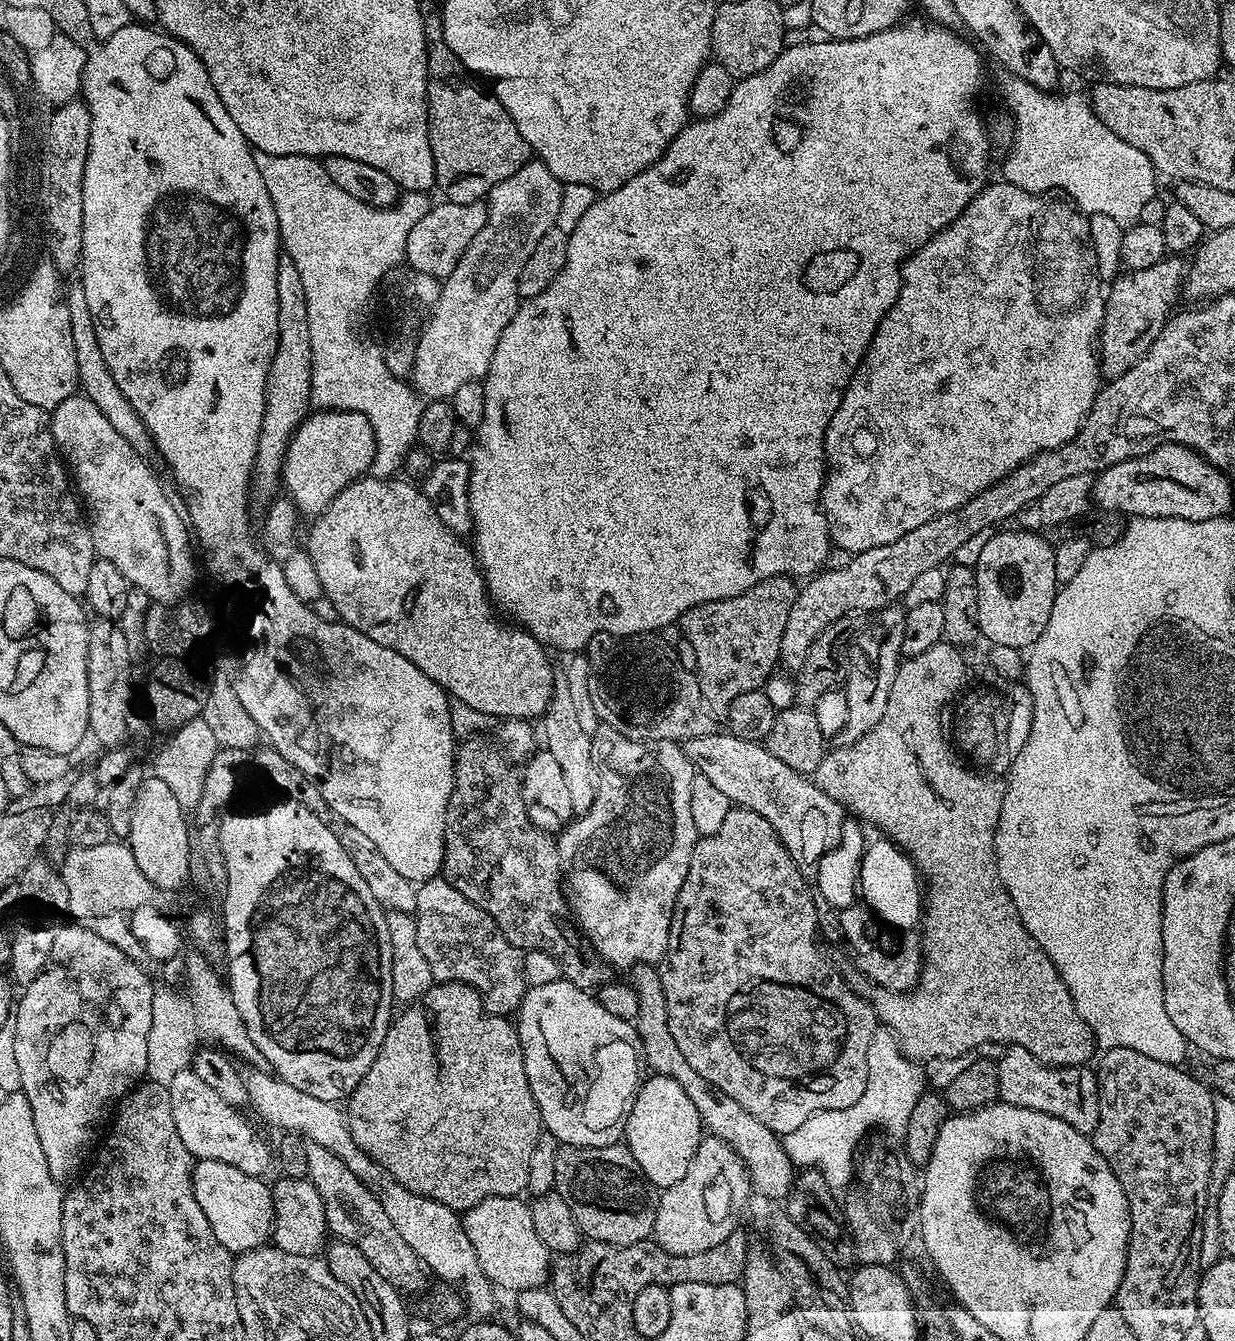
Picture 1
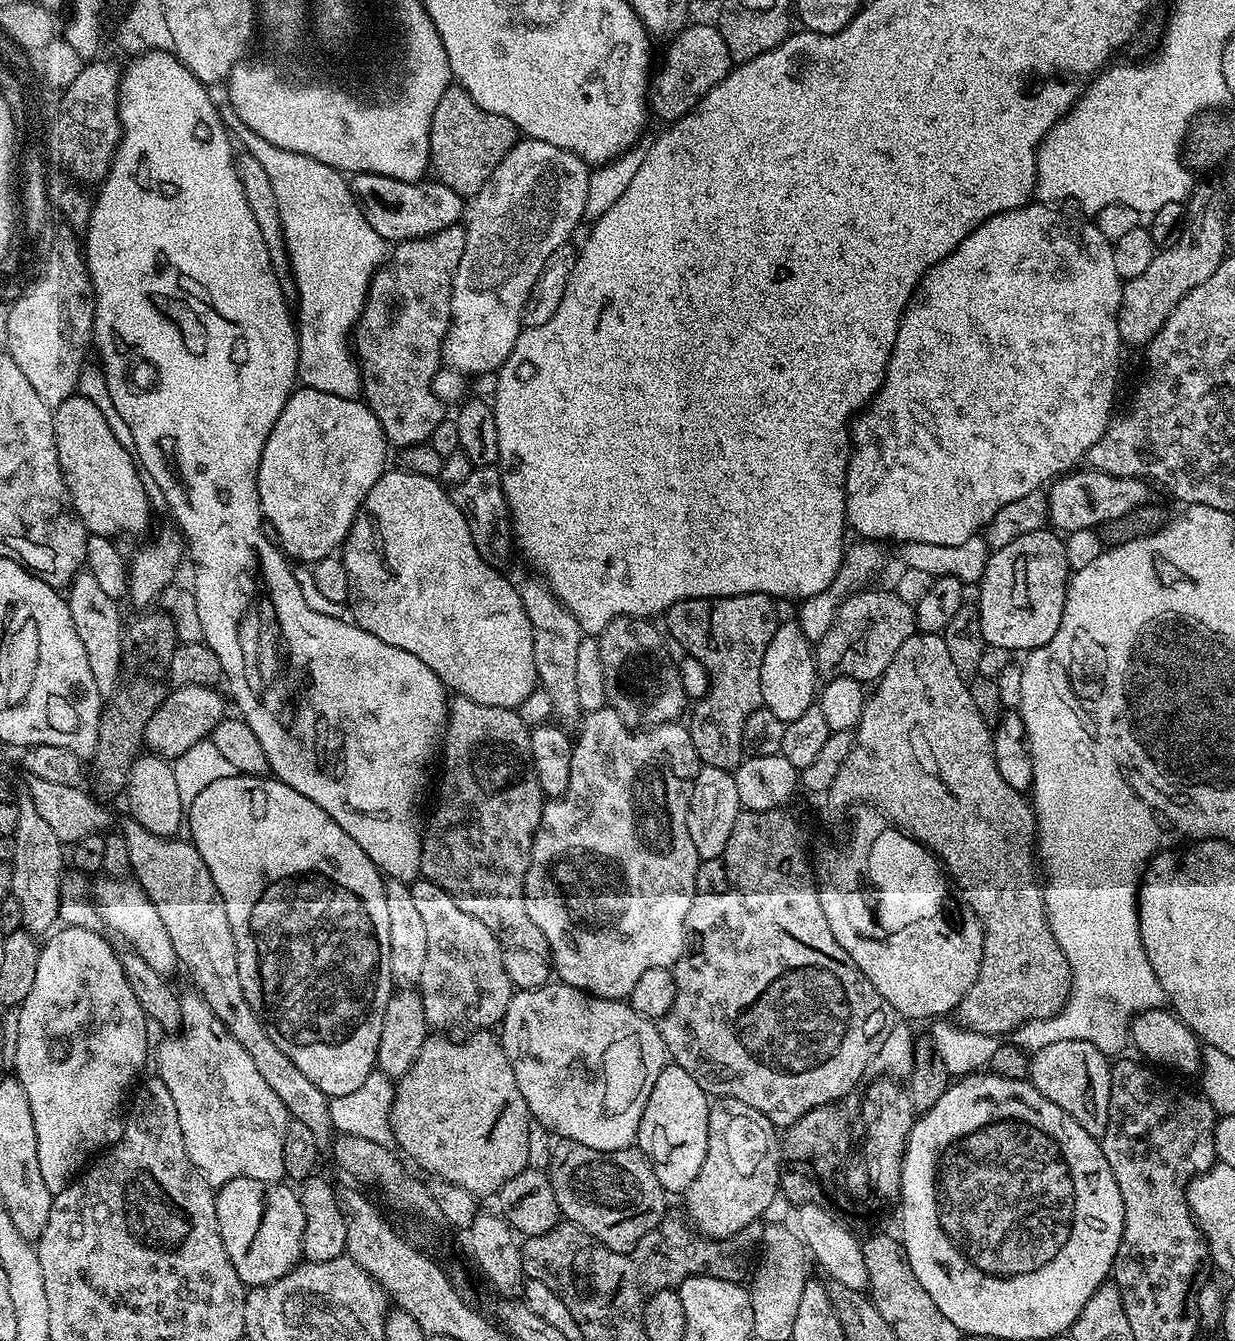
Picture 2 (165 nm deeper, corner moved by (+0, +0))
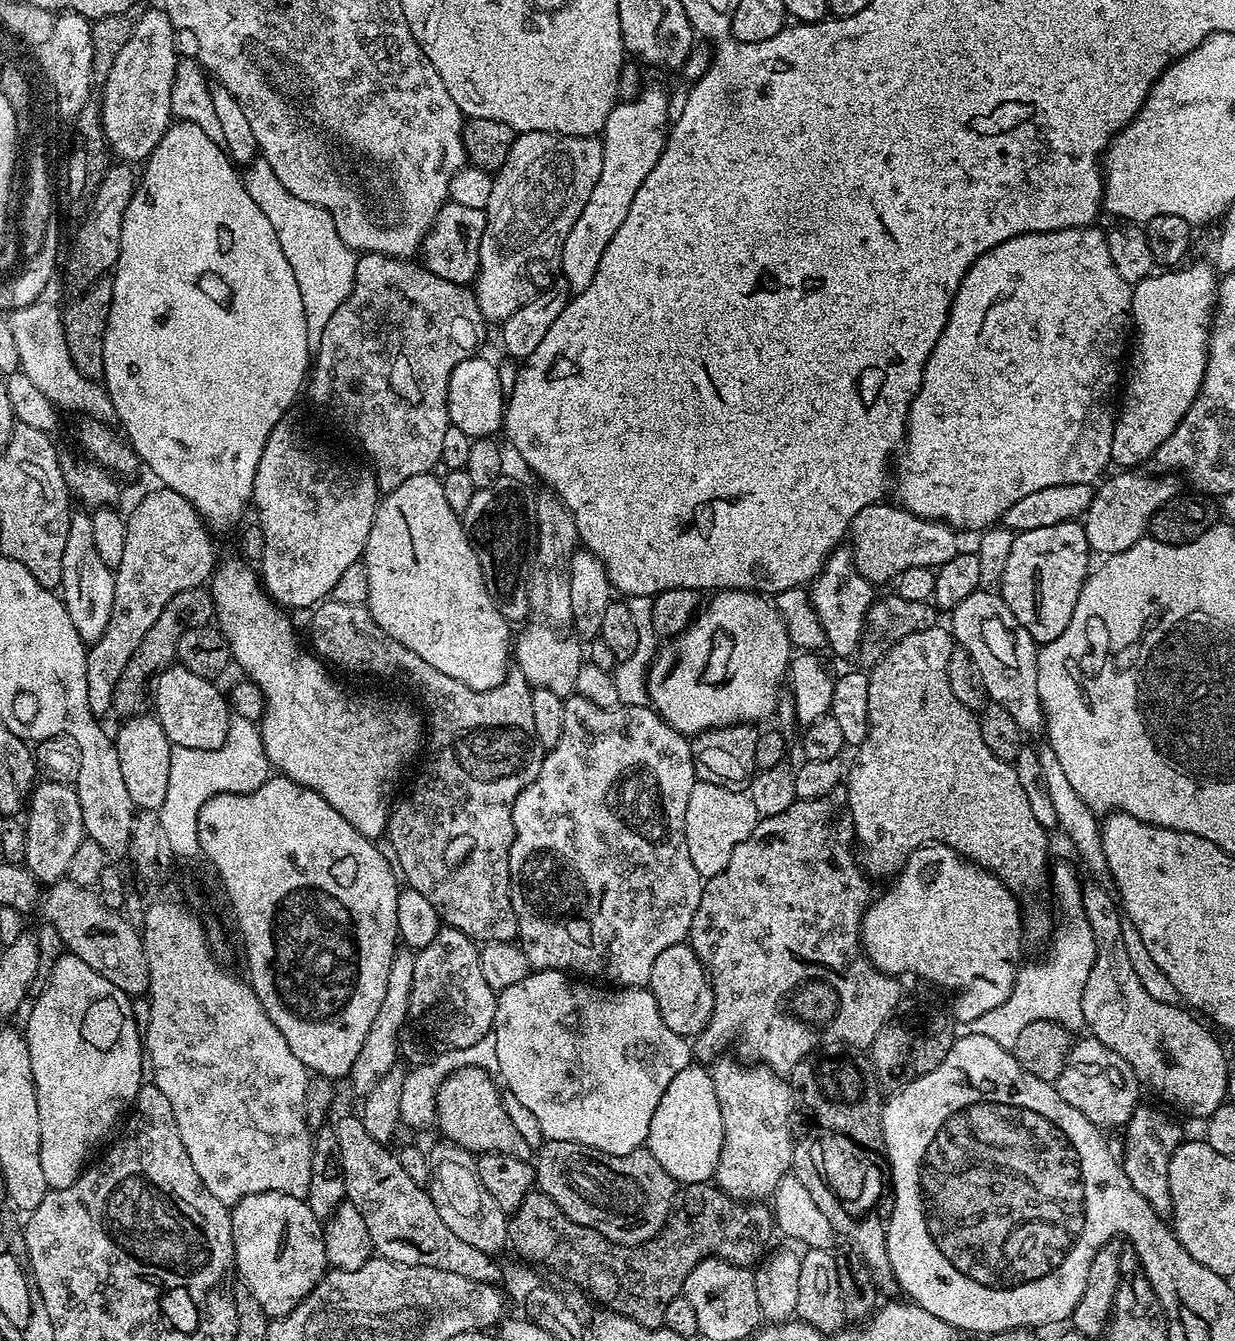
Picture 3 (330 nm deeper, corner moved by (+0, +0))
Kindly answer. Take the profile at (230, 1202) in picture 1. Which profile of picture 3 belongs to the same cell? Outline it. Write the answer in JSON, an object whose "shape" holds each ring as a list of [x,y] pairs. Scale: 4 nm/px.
{"shape":[[[281,1192],[246,1194],[246,1198],[231,1205],[230,1211],[236,1271],[243,1287],[259,1302],[269,1318],[285,1316],[294,1310],[294,1306],[298,1306],[300,1300],[308,1297],[310,1290],[329,1271],[322,1221],[314,1214],[314,1210],[310,1210],[307,1199]]]}

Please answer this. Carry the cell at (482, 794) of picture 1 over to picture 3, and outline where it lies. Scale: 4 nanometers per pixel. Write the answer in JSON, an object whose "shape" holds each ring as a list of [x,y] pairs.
{"shape":[[[328,598],[318,604],[313,609],[312,614],[310,638],[313,645],[311,644],[311,647],[318,656],[327,661],[329,665],[337,664],[338,667],[345,668],[348,672],[354,671],[355,668],[364,668],[368,674],[394,678],[414,693],[424,706],[422,710],[426,719],[426,756],[428,752],[428,760],[405,800],[401,804],[399,801],[391,809],[390,823],[387,830],[387,835],[392,836],[392,850],[397,860],[395,860],[395,863],[399,873],[402,876],[404,874],[407,887],[418,890],[418,894],[422,894],[422,898],[426,898],[426,902],[430,902],[430,906],[434,906],[437,916],[447,927],[462,930],[462,934],[471,936],[477,942],[487,942],[489,940],[494,942],[515,941],[520,935],[520,927],[512,905],[510,854],[512,853],[512,843],[516,837],[514,822],[512,821],[512,807],[516,799],[532,785],[534,778],[538,778],[538,770],[542,766],[546,755],[545,749],[540,746],[539,738],[534,734],[534,702],[532,701],[534,690],[532,686],[526,682],[526,678],[521,672],[512,670],[509,671],[508,676],[501,684],[494,686],[494,690],[470,690],[470,686],[466,686],[462,682],[454,682],[454,678],[442,674],[442,670],[434,670],[434,666],[430,666],[430,662],[422,662],[422,658],[418,658],[418,654],[414,654],[414,650],[406,650],[406,646],[402,646],[402,642],[385,636],[364,604],[347,604]]]}

